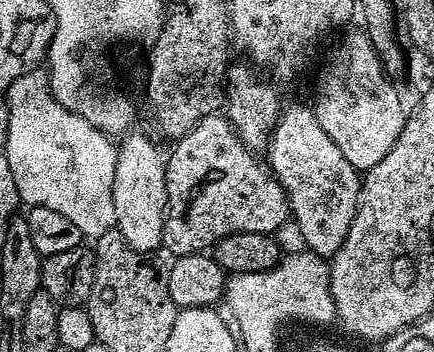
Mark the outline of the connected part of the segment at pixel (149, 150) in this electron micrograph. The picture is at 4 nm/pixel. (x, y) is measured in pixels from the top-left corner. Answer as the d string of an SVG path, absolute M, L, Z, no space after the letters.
M127 133L116 151L112 184L116 228L130 246L147 254L158 250L162 243L163 214L166 209L167 186L163 153L146 136Z

